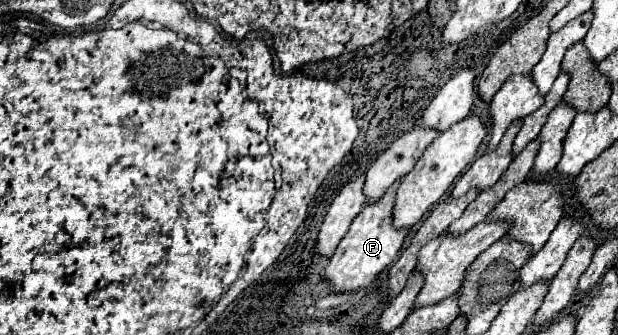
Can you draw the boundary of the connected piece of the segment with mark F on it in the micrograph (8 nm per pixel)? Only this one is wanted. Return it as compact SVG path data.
M398 182L384 194L384 198L376 204L368 204L350 224L350 230L340 240L334 256L326 266L326 280L334 288L334 292L356 292L360 288L370 286L370 282L396 258L400 252L404 238L408 234L406 228L394 230L392 228L392 206L396 196Z

